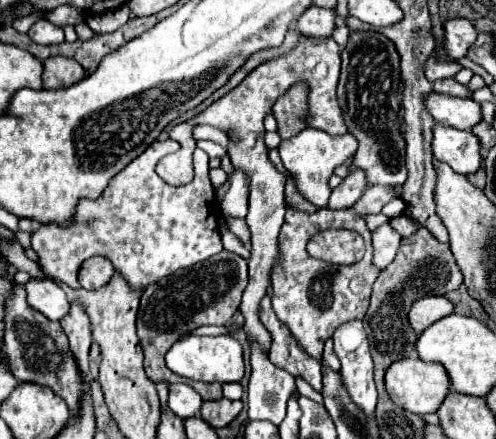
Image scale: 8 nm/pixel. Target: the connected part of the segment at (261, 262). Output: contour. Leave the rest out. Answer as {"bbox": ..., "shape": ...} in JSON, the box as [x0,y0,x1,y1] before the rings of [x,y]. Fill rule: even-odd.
{"bbox":[156,37,347,343],"shape":[[[303,37],[297,47],[291,51],[261,63],[249,75],[229,93],[219,97],[215,103],[211,103],[205,111],[195,115],[193,119],[179,123],[171,127],[169,137],[181,143],[181,151],[169,154],[156,165],[157,174],[171,183],[171,185],[183,185],[193,180],[193,151],[195,151],[195,139],[191,135],[195,125],[207,123],[223,129],[229,133],[229,137],[237,135],[239,141],[233,143],[229,141],[229,155],[233,167],[241,167],[249,175],[249,213],[247,213],[247,225],[251,229],[251,239],[253,239],[253,249],[251,249],[251,259],[249,259],[249,285],[243,293],[241,299],[241,311],[245,315],[245,331],[247,335],[255,335],[255,339],[263,339],[263,343],[271,343],[271,337],[267,335],[267,329],[259,323],[257,319],[257,309],[259,309],[259,299],[267,293],[271,285],[271,267],[277,263],[277,235],[279,227],[283,225],[283,215],[285,215],[285,175],[269,161],[269,155],[265,151],[263,143],[263,119],[271,111],[273,103],[281,93],[291,87],[291,83],[297,81],[307,81],[309,83],[309,125],[315,129],[323,129],[329,135],[345,135],[347,125],[343,121],[343,111],[337,103],[337,81],[339,81],[339,69],[341,69],[341,59],[339,59],[339,45],[333,39],[313,39],[313,37]]]}

